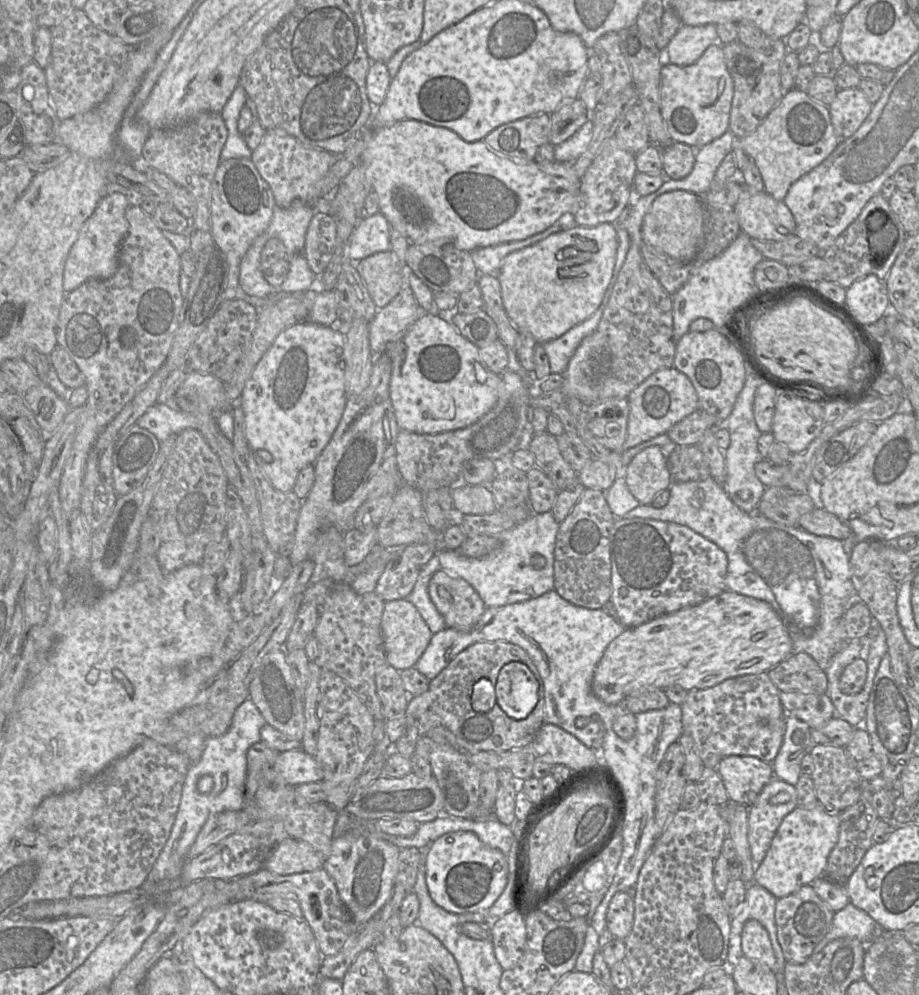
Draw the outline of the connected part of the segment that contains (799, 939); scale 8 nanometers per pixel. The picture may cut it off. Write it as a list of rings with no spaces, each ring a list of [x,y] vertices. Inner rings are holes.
[[[811,884],[802,886],[796,892],[781,897],[776,902],[775,922],[777,938],[785,960],[802,964],[814,953],[816,945],[829,932],[834,913],[816,894]]]

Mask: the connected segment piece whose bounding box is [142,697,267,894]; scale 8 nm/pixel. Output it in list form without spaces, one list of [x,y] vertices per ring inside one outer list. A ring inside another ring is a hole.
[[[249,697],[235,710],[226,733],[206,738],[200,760],[190,764],[188,769],[170,836],[142,888],[145,893],[162,894],[183,885],[179,882],[183,865],[188,859],[190,847],[208,817],[225,810],[243,809],[247,779],[247,751],[253,744],[261,740],[260,730],[266,723],[265,718]],[[207,774],[214,778],[214,785],[210,793],[202,794],[197,789],[197,781],[201,776]]]

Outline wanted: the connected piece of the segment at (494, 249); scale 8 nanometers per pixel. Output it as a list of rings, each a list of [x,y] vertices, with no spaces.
[[[533,235],[524,240],[478,248],[470,252],[470,254],[480,275],[497,275],[503,260],[508,254],[529,247],[535,243],[536,237]]]

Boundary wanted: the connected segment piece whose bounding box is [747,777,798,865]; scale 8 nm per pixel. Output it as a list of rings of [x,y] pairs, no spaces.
[[[773,777],[748,808],[748,841],[756,865],[764,860],[783,818],[797,806],[795,786]]]

